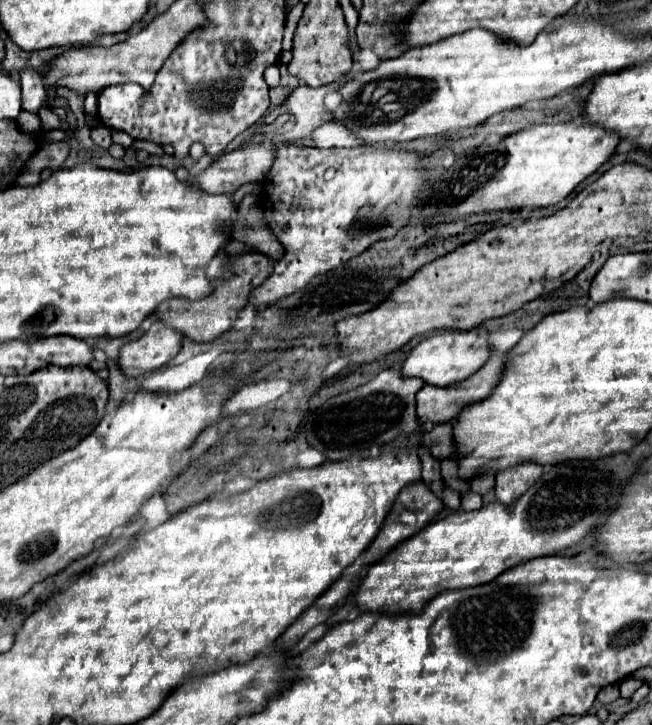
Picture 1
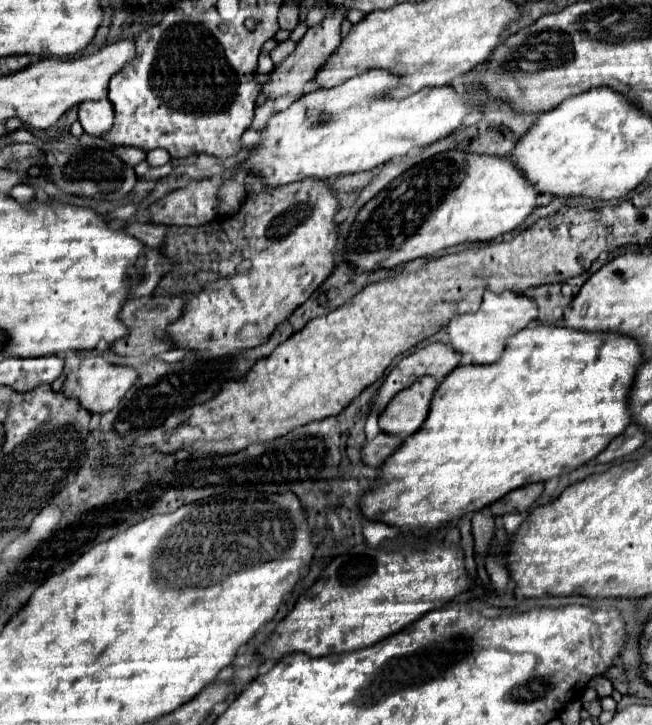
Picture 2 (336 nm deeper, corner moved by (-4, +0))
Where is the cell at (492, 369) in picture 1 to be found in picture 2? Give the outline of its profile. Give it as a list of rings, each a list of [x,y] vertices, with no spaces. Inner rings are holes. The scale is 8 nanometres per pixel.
[[[423,376],[413,382],[401,394],[397,394],[379,416],[379,430],[399,438],[409,438],[415,434],[427,418],[431,398],[439,382],[431,376]]]

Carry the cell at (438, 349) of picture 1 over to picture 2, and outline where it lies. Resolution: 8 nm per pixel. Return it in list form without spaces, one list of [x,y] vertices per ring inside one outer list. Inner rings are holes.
[[[485,292],[479,312],[461,314],[461,316],[455,316],[449,322],[449,326],[447,326],[449,344],[459,354],[471,356],[471,360],[475,364],[491,364],[505,350],[505,338],[509,338],[511,334],[517,334],[519,330],[523,330],[525,326],[535,322],[535,318],[537,318],[537,304],[531,298],[527,298],[525,294],[517,294],[517,292],[501,292],[501,294]]]

